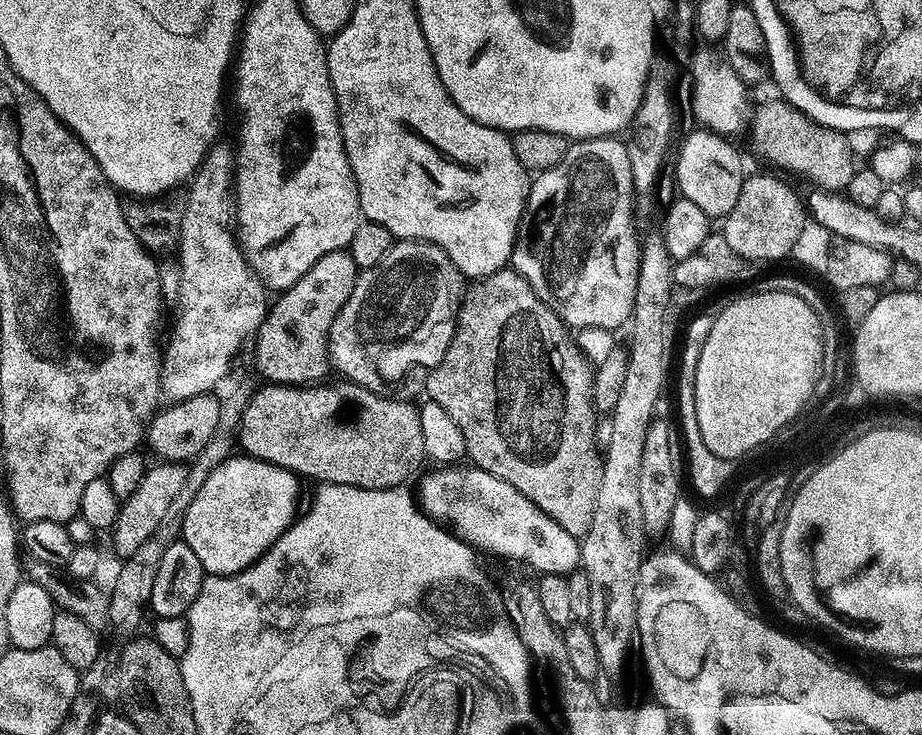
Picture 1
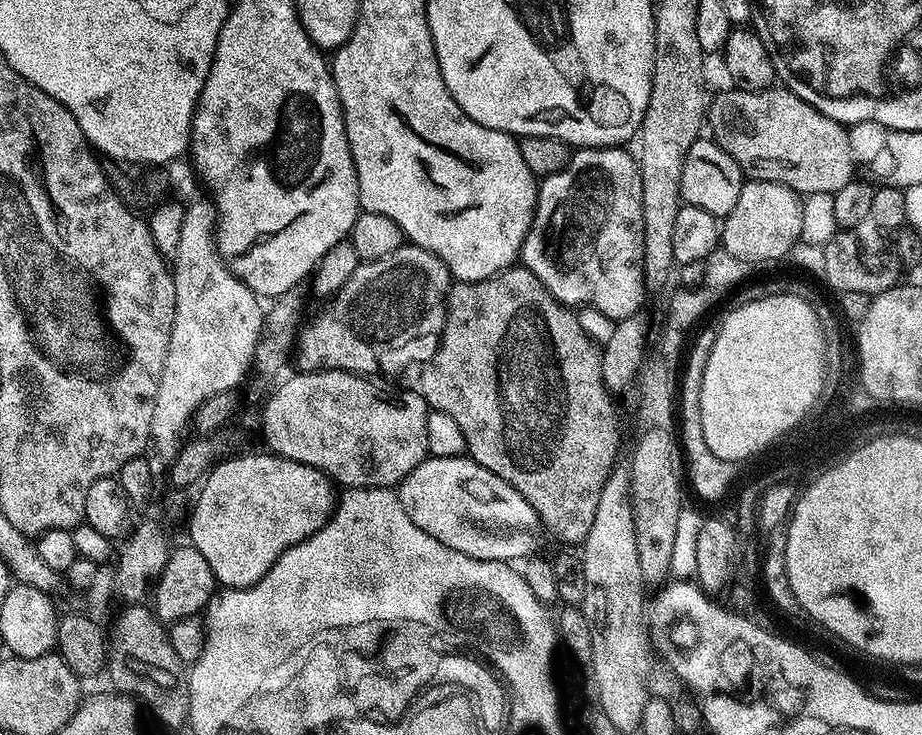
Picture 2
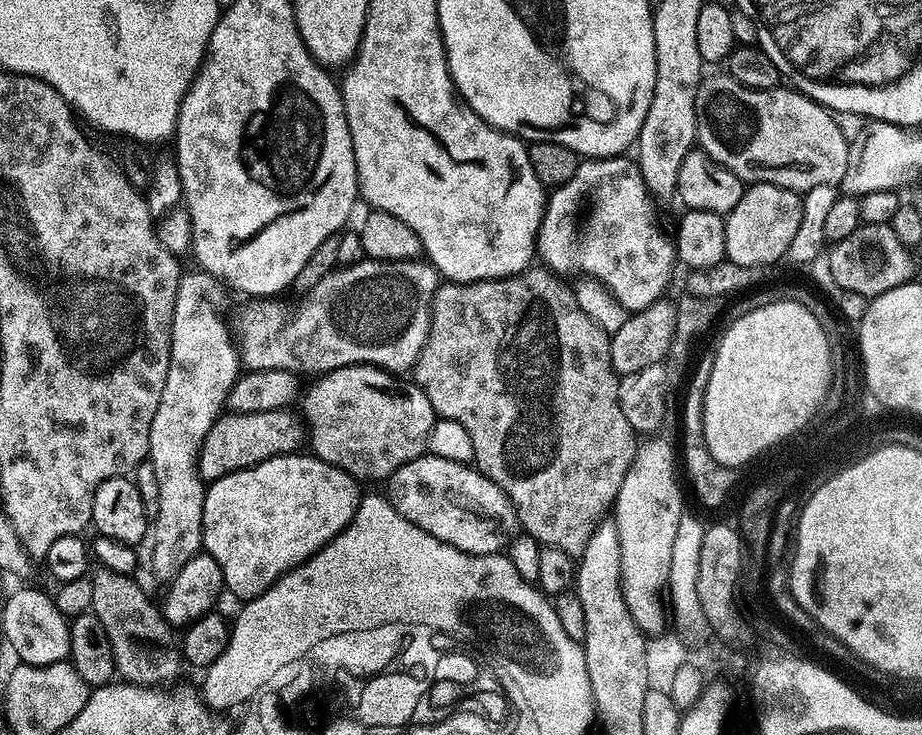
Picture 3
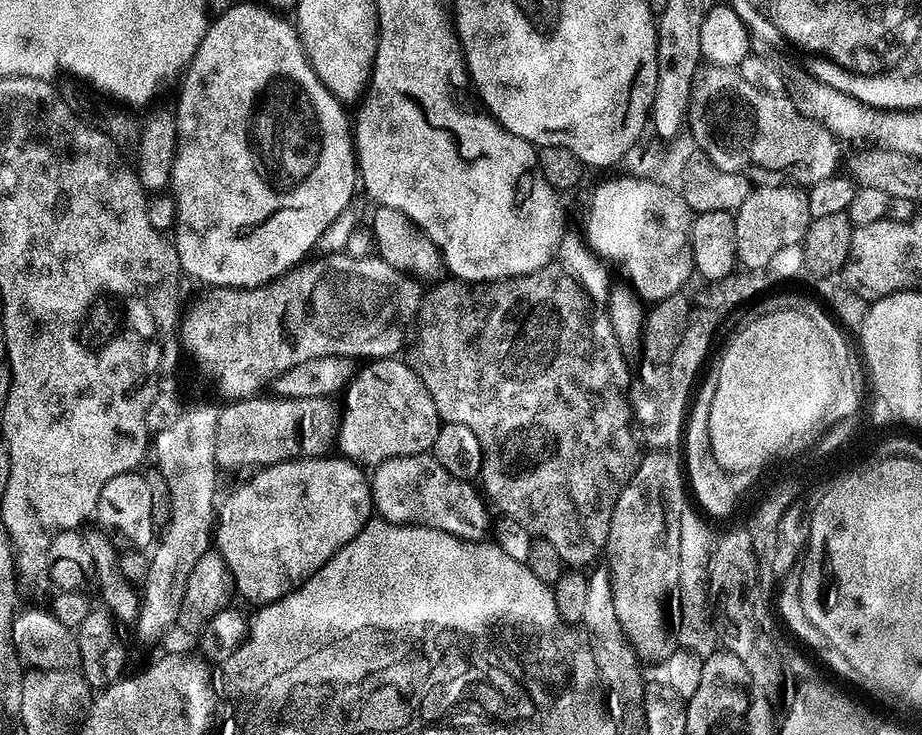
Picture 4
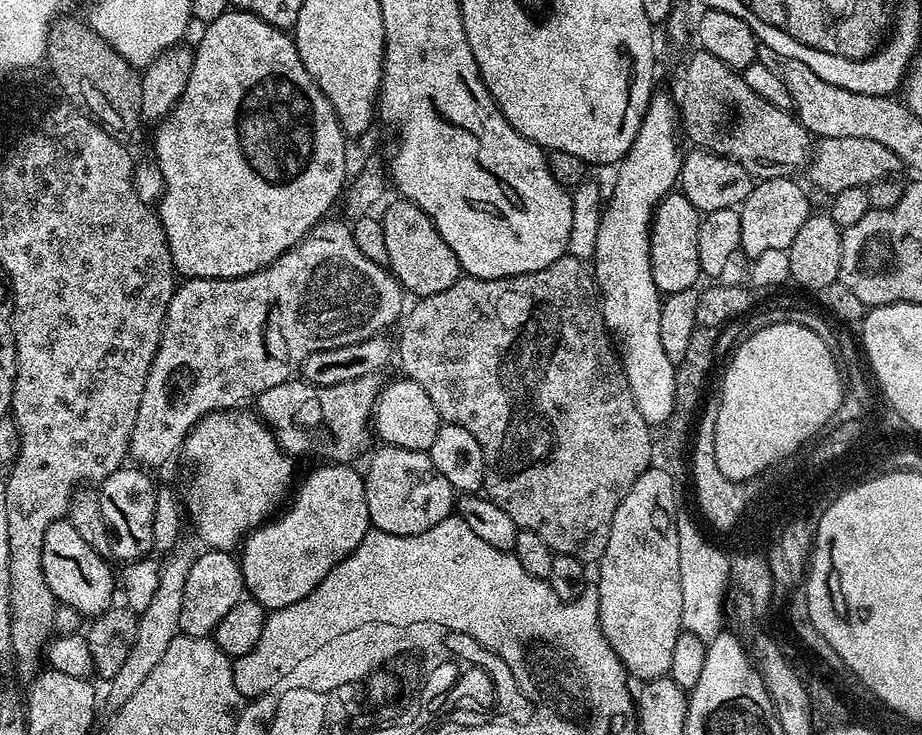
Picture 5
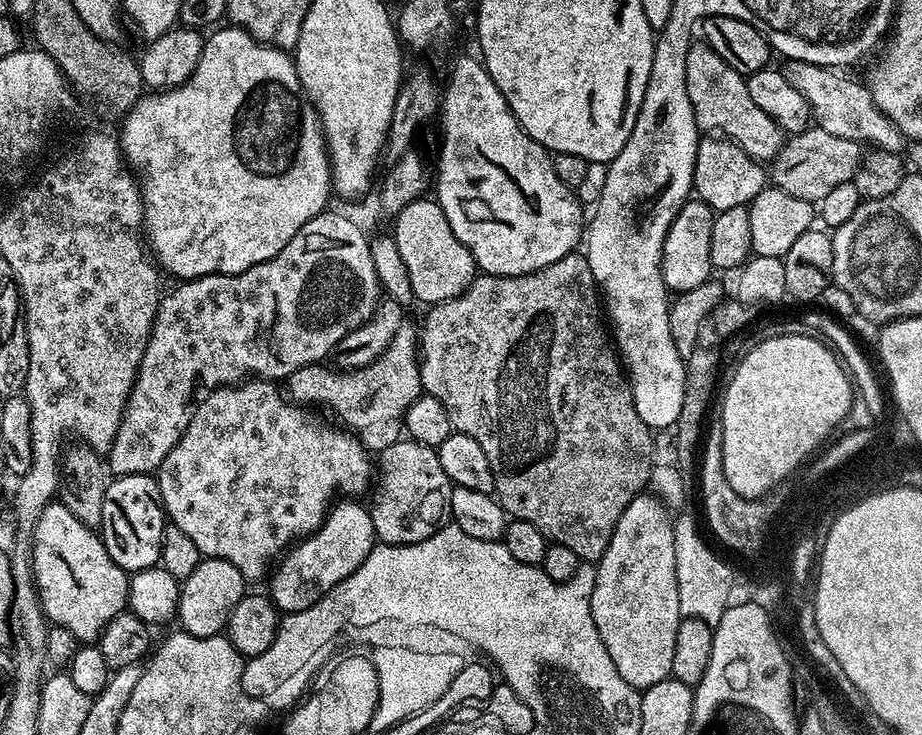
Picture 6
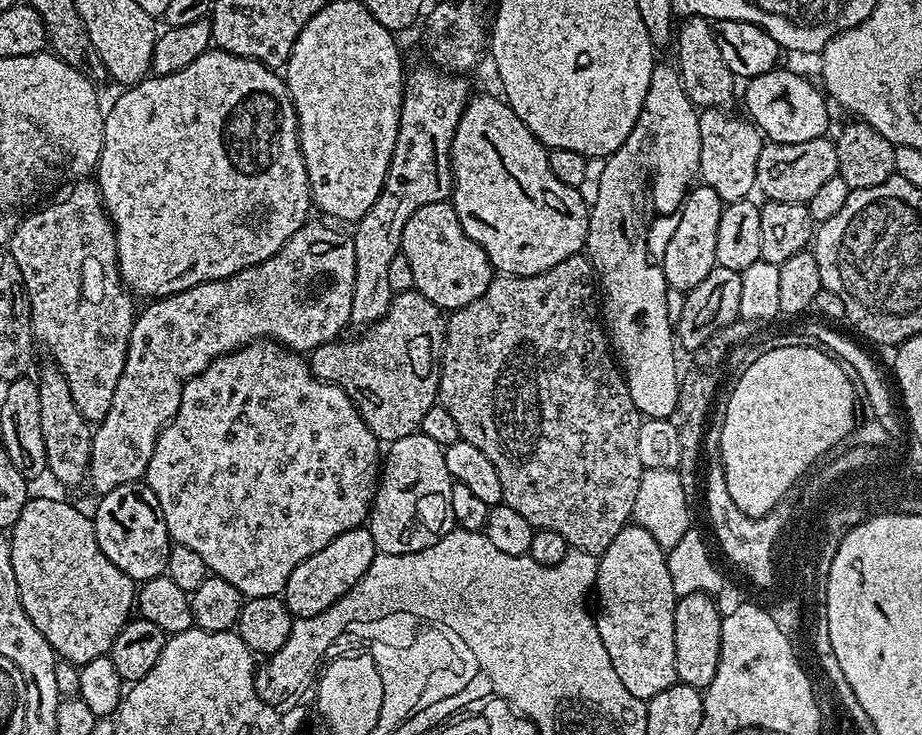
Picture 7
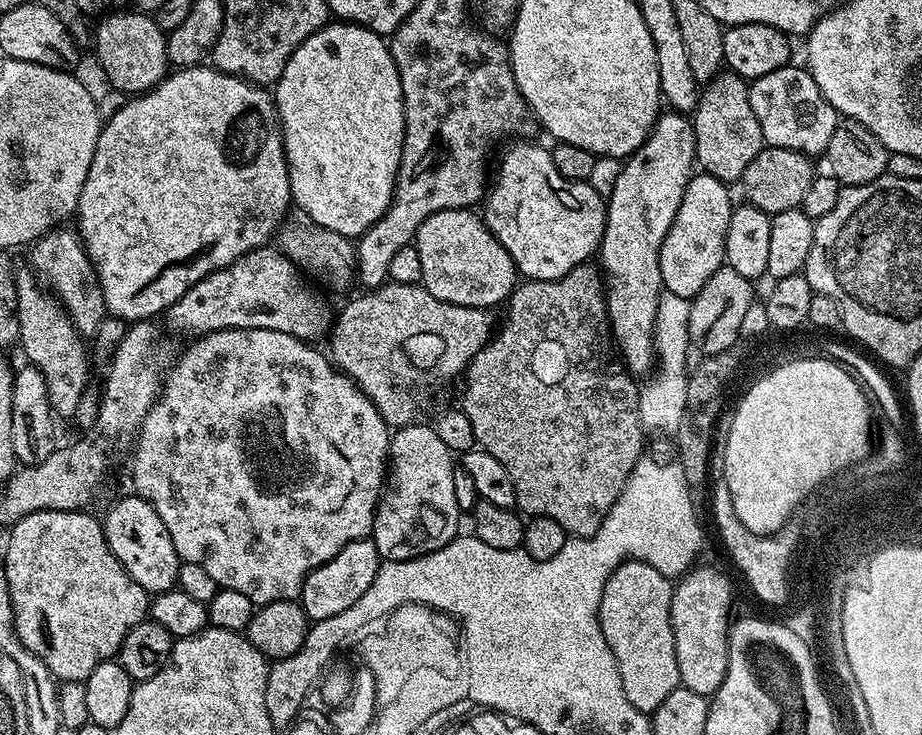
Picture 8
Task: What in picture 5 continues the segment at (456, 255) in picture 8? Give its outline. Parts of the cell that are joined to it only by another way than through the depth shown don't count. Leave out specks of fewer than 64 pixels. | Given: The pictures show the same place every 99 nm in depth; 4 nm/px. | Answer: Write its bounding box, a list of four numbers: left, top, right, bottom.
[382,198,462,298]

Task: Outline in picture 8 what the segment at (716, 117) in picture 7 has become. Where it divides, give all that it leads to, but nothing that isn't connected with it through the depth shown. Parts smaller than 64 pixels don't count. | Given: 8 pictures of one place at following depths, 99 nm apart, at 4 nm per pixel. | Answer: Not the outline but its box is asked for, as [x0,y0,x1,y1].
[691,71,766,185]

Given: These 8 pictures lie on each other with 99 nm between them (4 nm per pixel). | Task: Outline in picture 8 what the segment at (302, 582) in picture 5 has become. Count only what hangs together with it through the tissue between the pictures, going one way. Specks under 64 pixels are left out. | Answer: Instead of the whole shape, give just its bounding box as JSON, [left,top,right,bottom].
[298,539,382,622]

